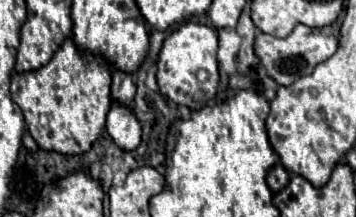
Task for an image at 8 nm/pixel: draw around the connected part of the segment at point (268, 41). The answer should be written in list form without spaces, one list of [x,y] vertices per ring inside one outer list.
[[[298,24],[294,28],[294,32],[286,38],[260,34],[254,42],[254,48],[256,48],[256,56],[260,58],[260,64],[264,66],[268,76],[274,78],[280,86],[290,86],[298,78],[308,76],[320,62],[328,60],[336,52],[338,40],[340,40],[340,28],[336,24],[322,26],[322,28],[310,28],[310,26]]]

